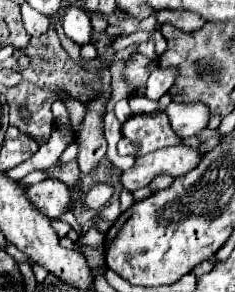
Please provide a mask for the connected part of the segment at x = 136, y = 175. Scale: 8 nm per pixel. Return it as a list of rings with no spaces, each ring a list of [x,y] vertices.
[[[185,145],[163,147],[149,155],[137,157],[135,165],[121,173],[119,185],[133,193],[141,187],[147,187],[151,179],[157,175],[165,173],[171,177],[179,177],[179,175],[189,173],[191,169],[195,169],[199,159],[201,155],[193,147],[185,147]]]

